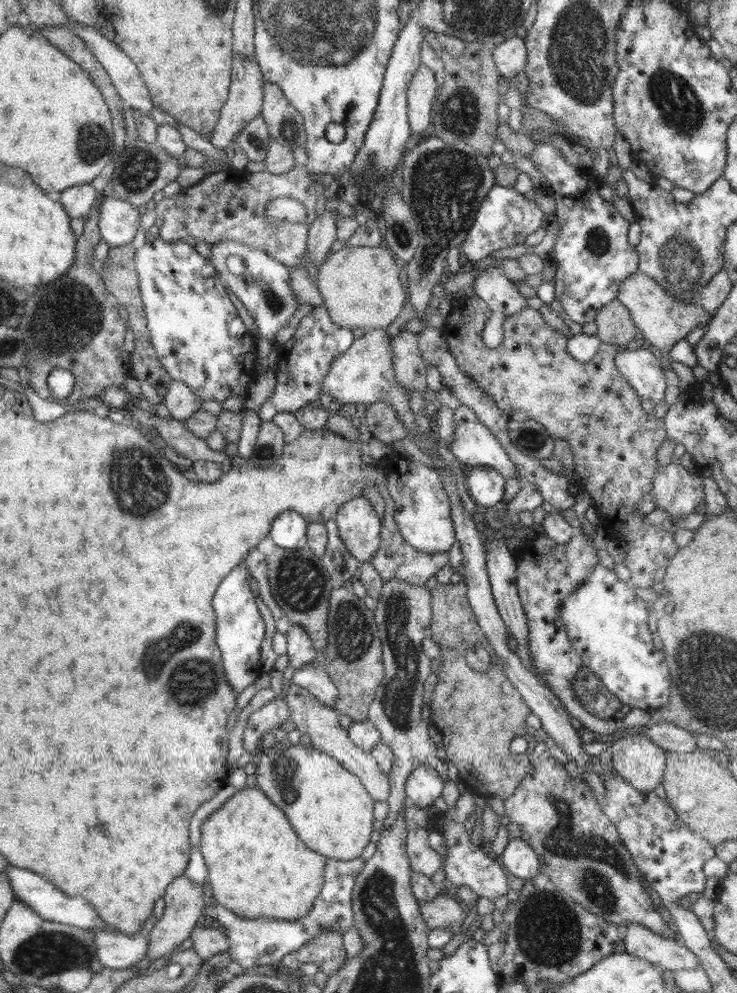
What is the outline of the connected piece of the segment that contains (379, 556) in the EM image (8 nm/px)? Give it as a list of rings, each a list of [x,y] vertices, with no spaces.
[[[386,510],[383,518],[381,518],[380,546],[370,561],[372,566],[380,573],[384,582],[395,578],[396,580],[403,580],[416,586],[423,586],[442,566],[449,564],[449,556],[448,551],[428,554],[427,552],[417,551],[414,547],[410,546],[401,536],[398,525],[395,523],[392,510]]]

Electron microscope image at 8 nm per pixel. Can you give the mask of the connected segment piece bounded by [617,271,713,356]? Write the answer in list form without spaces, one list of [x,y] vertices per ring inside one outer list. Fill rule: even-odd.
[[[640,271],[624,280],[617,300],[630,311],[630,316],[633,317],[634,324],[642,332],[644,339],[660,349],[665,356],[676,342],[685,338],[694,328],[700,325],[707,326],[707,322],[712,321],[713,316],[706,312],[700,303],[688,303],[674,299],[652,277]]]

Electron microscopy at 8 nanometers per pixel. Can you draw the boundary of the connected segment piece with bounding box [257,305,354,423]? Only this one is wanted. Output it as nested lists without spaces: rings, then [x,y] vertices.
[[[323,305],[314,307],[310,316],[300,319],[292,338],[277,348],[280,358],[277,383],[272,396],[257,410],[261,422],[273,420],[276,413],[295,413],[309,402],[320,399],[324,377],[328,374],[332,362],[350,348],[353,340],[352,329],[334,324],[328,308]]]

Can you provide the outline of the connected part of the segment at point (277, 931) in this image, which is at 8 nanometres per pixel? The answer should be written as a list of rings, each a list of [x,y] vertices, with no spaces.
[[[358,857],[354,860],[326,859],[324,869],[324,882],[320,894],[316,897],[310,912],[296,921],[284,921],[261,917],[248,920],[236,916],[221,904],[204,906],[202,922],[218,921],[224,926],[223,931],[229,938],[228,951],[231,960],[237,962],[246,971],[255,971],[257,967],[276,965],[283,956],[302,948],[307,942],[319,935],[322,929],[333,931],[336,929],[344,934],[354,926],[354,913],[352,912],[352,889],[355,878],[365,865],[365,860]]]

